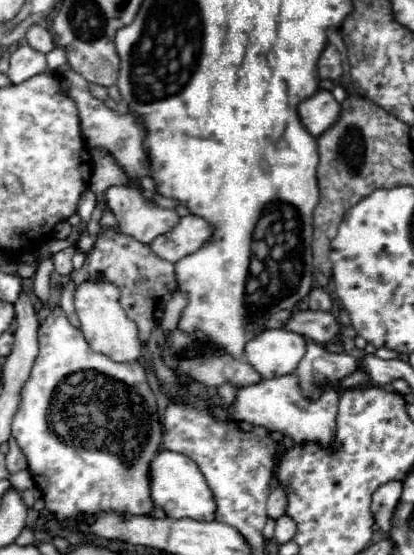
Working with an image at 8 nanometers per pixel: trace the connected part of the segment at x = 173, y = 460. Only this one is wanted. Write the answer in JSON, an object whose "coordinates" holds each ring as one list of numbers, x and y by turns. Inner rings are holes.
{"coordinates":[[159,451,149,465,149,479,151,479,151,499,157,507,161,507,169,517,183,519,191,517,197,521,213,521,215,513,215,499,211,489,207,487,199,467,193,463,193,459,175,453,175,451]]}

